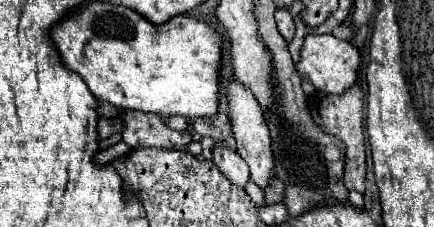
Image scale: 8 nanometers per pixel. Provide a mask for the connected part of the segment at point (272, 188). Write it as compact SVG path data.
M276 177L272 178L264 189L264 199L267 204L282 202L284 194L285 184Z

